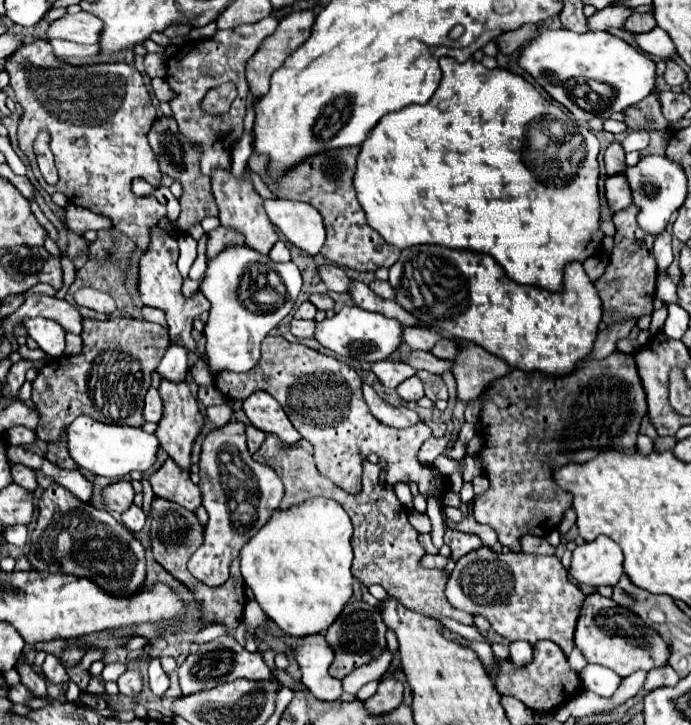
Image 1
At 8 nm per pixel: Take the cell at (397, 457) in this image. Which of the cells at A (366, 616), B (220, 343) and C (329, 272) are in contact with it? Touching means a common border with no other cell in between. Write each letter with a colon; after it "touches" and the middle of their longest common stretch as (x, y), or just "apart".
A: apart
B: touches (246, 370)
C: apart

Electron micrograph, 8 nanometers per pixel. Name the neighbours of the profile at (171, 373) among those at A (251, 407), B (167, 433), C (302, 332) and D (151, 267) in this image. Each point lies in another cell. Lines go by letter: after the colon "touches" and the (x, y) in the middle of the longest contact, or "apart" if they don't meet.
A: apart
B: touches (172, 380)
C: apart
D: touches (180, 344)

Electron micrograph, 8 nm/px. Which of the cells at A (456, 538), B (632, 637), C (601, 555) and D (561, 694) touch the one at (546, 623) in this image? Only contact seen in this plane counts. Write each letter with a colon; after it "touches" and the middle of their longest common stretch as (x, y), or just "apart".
A: touches (468, 552)
B: touches (576, 621)
C: touches (571, 577)
D: touches (552, 643)

